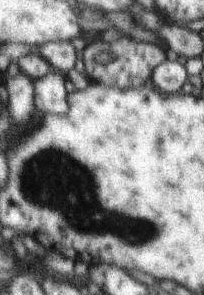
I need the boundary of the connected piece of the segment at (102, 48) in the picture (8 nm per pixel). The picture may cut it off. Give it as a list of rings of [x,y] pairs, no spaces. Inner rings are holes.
[[[130,36],[114,42],[94,41],[84,50],[84,63],[86,67],[86,76],[96,82],[104,82],[105,86],[118,86],[122,89],[144,87],[151,83],[152,76],[155,76],[157,69],[168,60],[170,53],[164,50],[160,45],[149,44],[148,42],[136,42]],[[100,54],[110,54],[112,61],[108,64],[98,64],[96,58]]]

